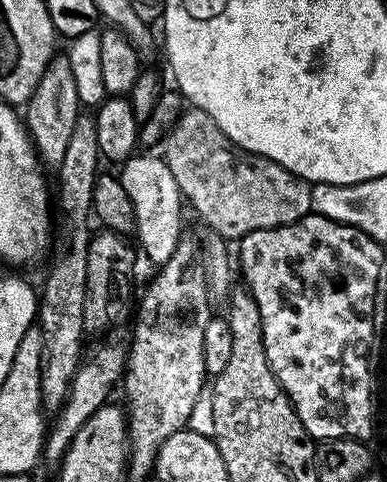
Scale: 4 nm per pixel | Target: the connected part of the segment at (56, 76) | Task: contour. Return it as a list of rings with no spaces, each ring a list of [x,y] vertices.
[[[55,56],[47,64],[35,92],[23,107],[23,121],[29,132],[37,157],[46,167],[60,167],[63,156],[67,156],[67,144],[71,141],[71,132],[75,132],[77,119],[82,117],[83,107],[79,100],[79,91],[75,88],[75,75],[71,73],[68,57]]]

